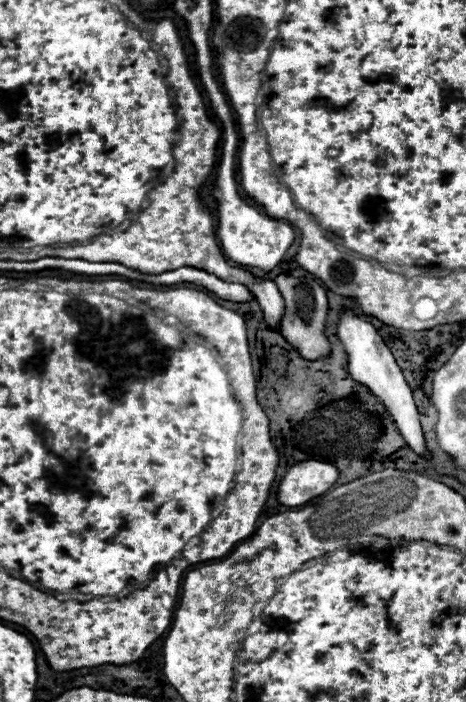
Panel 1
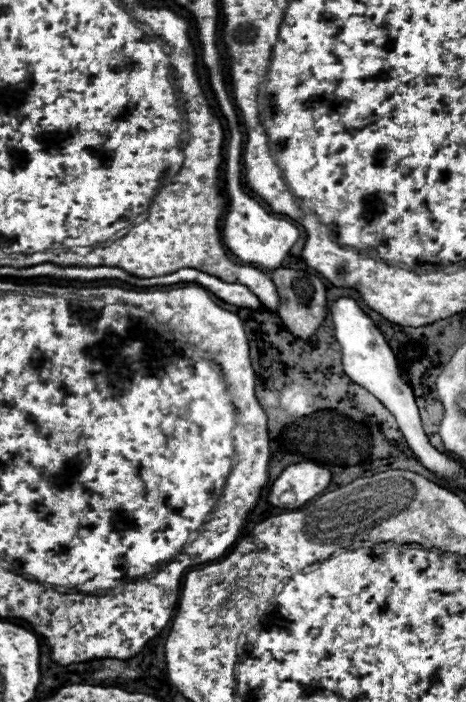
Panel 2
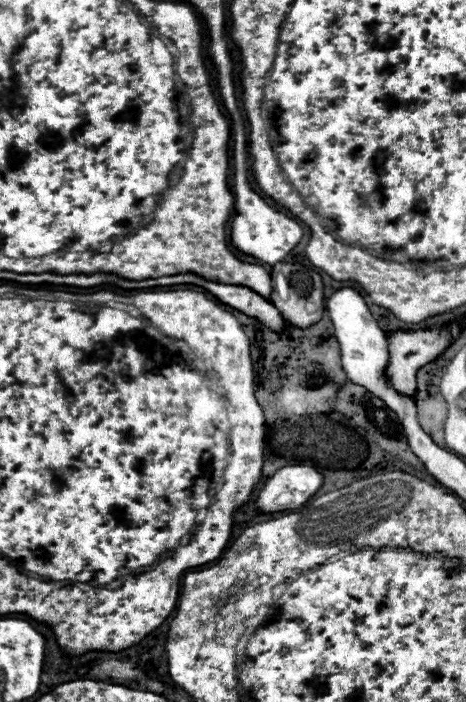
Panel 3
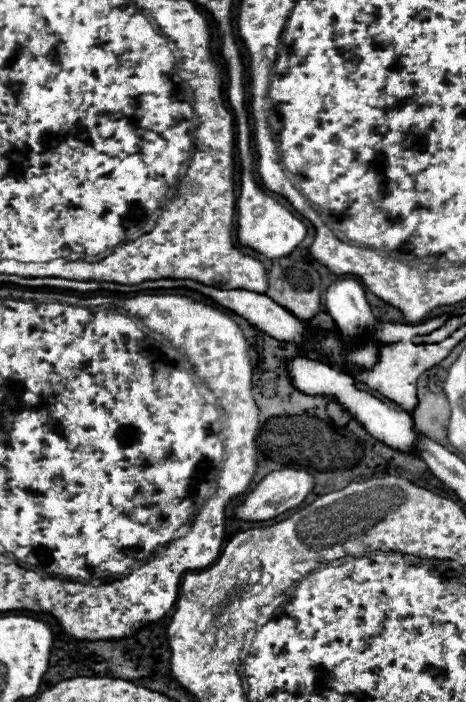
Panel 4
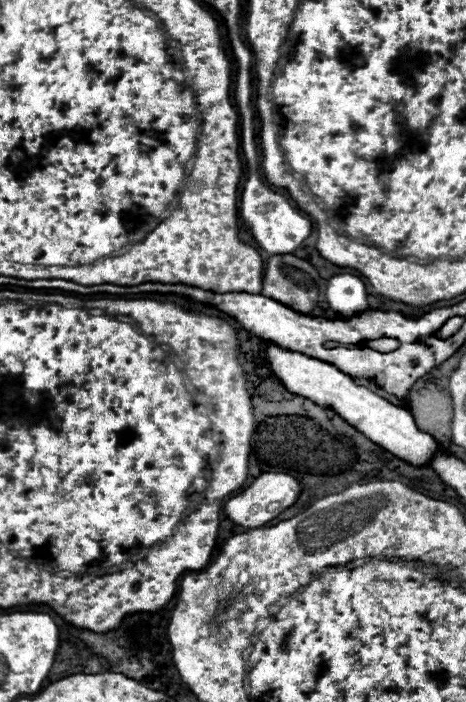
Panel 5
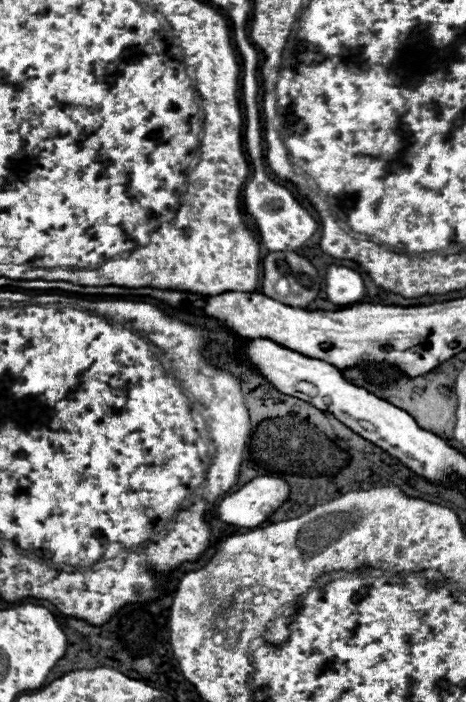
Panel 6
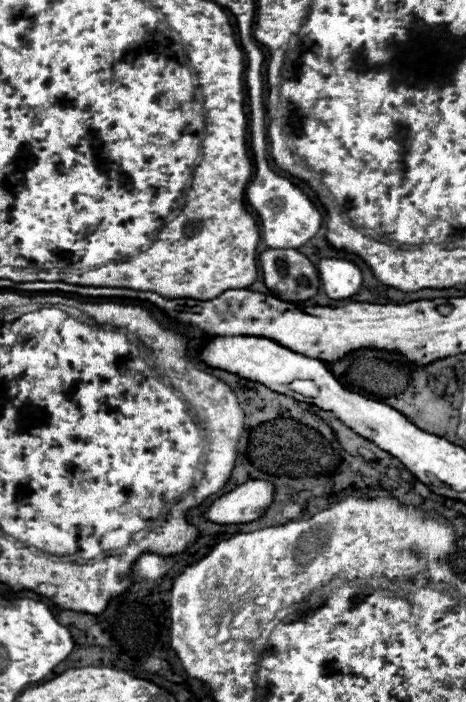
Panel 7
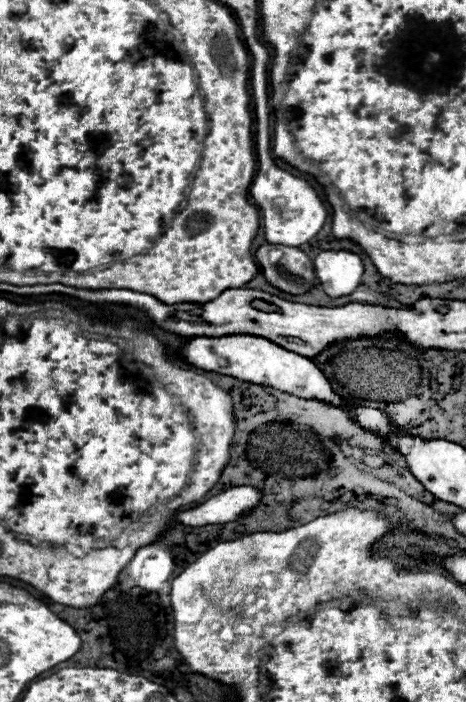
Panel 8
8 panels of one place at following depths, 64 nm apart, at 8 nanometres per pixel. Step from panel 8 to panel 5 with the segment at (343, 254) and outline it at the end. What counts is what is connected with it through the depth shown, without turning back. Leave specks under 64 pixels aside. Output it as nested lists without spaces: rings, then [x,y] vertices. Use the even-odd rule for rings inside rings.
[[[336,274],[328,280],[326,302],[340,318],[352,318],[368,310],[366,286],[354,274]]]

